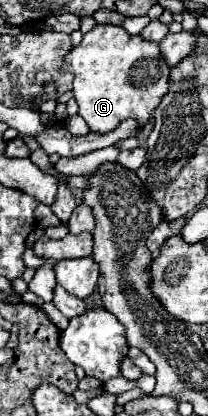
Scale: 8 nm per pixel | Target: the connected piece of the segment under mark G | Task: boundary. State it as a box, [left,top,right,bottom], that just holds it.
[67,25,169,135]

